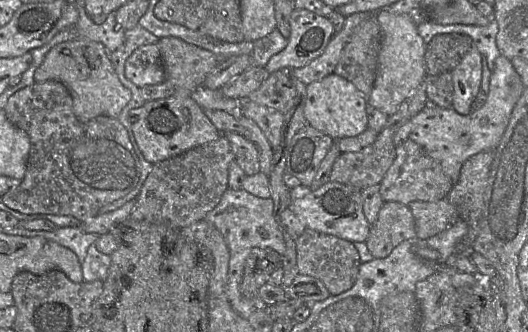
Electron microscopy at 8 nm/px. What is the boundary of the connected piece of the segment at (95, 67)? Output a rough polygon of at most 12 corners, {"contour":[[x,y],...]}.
{"contour":[[103,44],[54,46],[35,82],[60,81],[82,121],[131,98]]}

